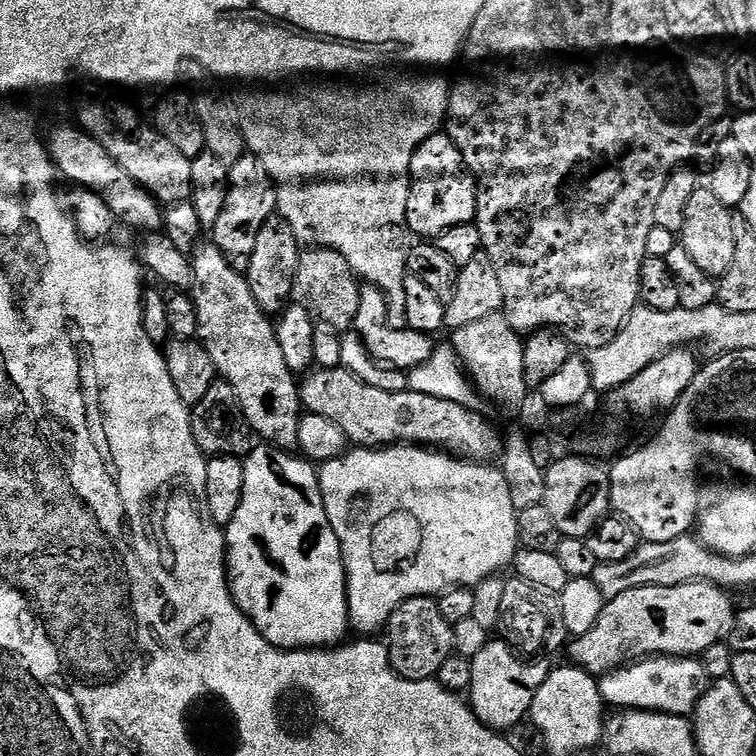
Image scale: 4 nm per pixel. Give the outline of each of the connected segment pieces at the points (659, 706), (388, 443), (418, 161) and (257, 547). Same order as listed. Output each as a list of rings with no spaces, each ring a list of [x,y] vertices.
[[[649,656],[599,677],[601,698],[616,710],[665,712],[667,716],[691,717],[710,679],[701,661],[686,656]]]
[[[317,367],[299,381],[299,386],[301,405],[313,416],[330,418],[342,430],[345,441],[357,448],[423,446],[477,464],[487,464],[501,455],[502,432],[484,420],[483,411],[411,390],[378,390],[378,386],[366,386],[341,367]]]
[[[447,134],[426,138],[410,166],[408,230],[416,238],[435,238],[454,226],[471,224],[476,219],[476,179],[464,166],[464,156]]]
[[[256,446],[243,457],[246,482],[242,486],[242,502],[238,514],[226,526],[228,589],[242,614],[250,618],[258,634],[275,648],[311,650],[336,646],[350,632],[342,550],[338,546],[338,534],[334,534],[334,526],[326,518],[317,469],[307,459],[292,455],[296,454],[271,446]]]

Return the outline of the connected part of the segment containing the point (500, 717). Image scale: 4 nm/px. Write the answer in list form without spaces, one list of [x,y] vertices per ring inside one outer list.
[[[492,638],[471,661],[472,681],[466,689],[466,696],[470,701],[472,713],[486,727],[501,734],[507,733],[509,731],[507,728],[512,728],[515,724],[522,723],[523,720],[525,723],[526,717],[532,711],[531,702],[550,671],[547,659],[536,658],[531,662],[525,662],[513,652],[505,640]]]

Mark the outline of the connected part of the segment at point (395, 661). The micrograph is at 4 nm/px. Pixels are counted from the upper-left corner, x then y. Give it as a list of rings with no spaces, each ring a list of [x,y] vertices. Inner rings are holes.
[[[415,596],[390,614],[386,625],[386,643],[392,668],[402,680],[430,680],[442,670],[442,662],[454,655],[453,624],[442,618],[439,603],[431,596]]]

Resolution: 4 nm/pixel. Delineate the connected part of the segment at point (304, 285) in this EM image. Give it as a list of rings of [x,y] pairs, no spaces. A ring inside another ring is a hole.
[[[309,247],[300,253],[292,300],[303,306],[317,325],[343,334],[355,325],[358,318],[361,287],[361,281],[342,254],[329,248]]]

